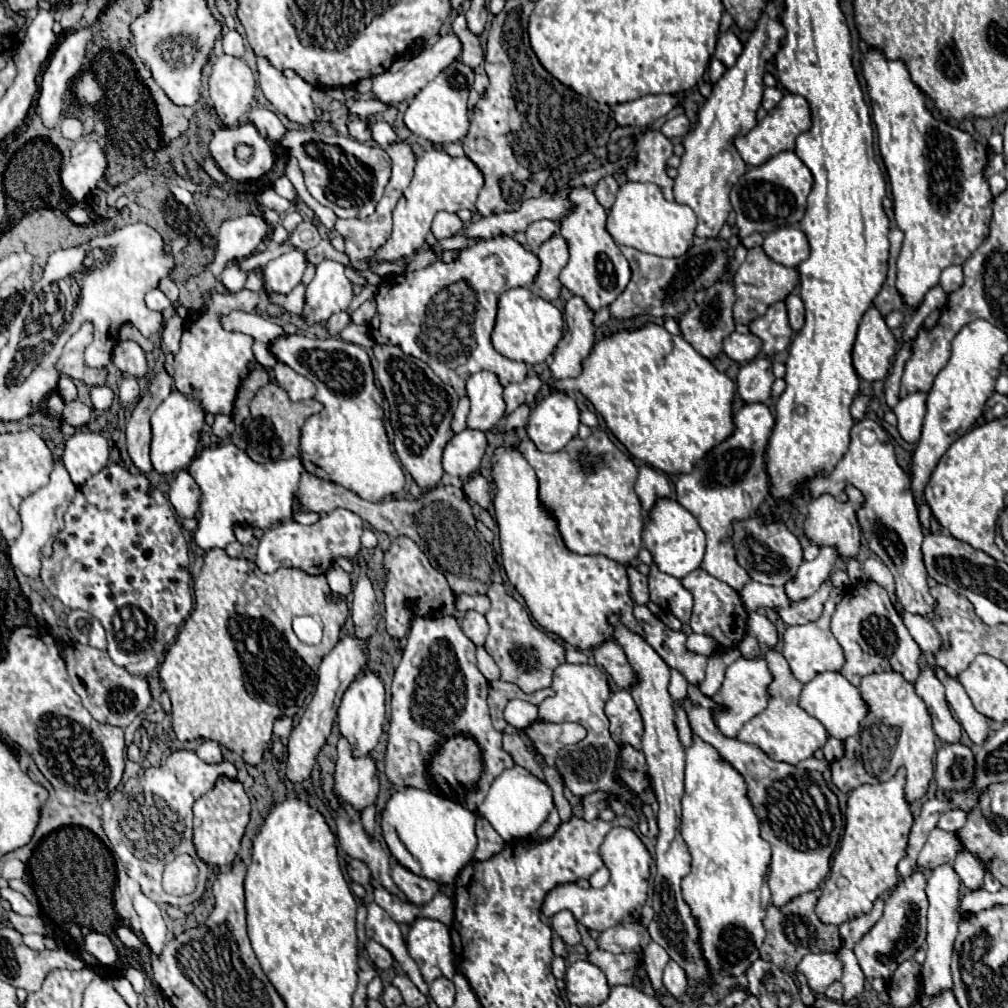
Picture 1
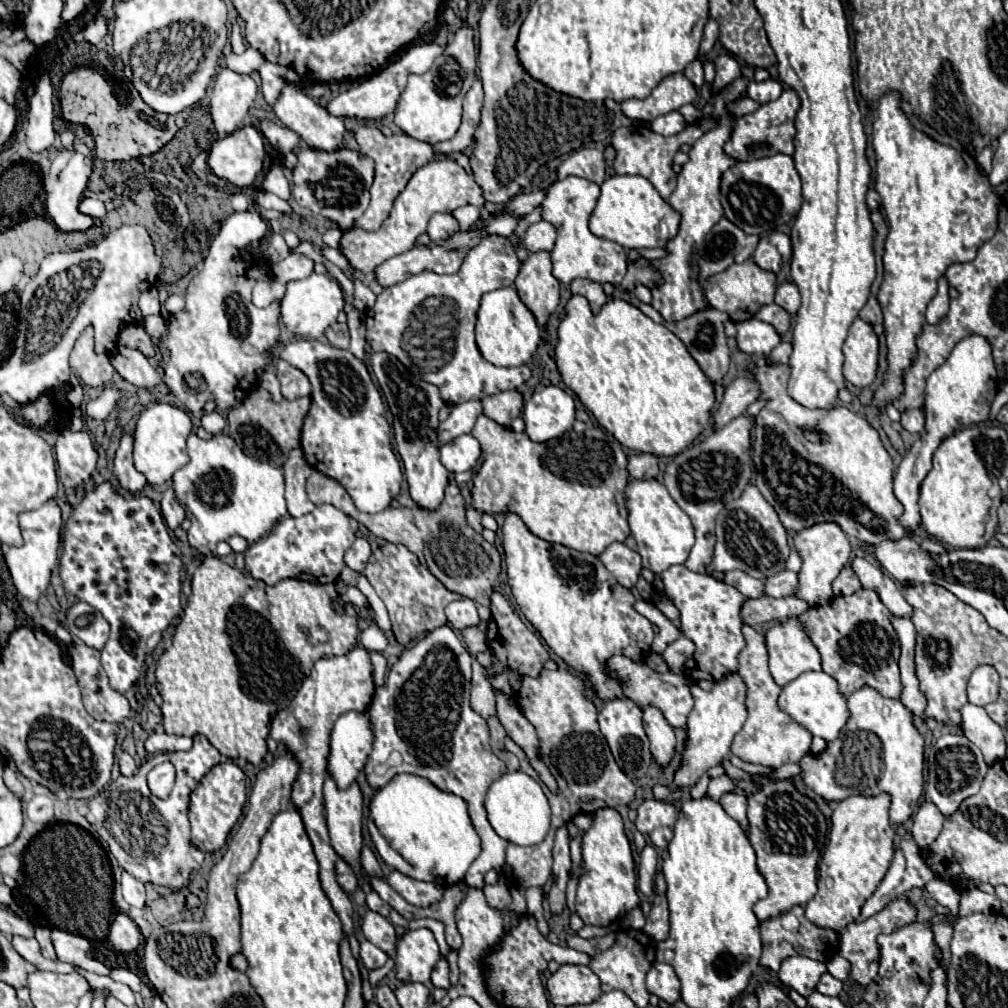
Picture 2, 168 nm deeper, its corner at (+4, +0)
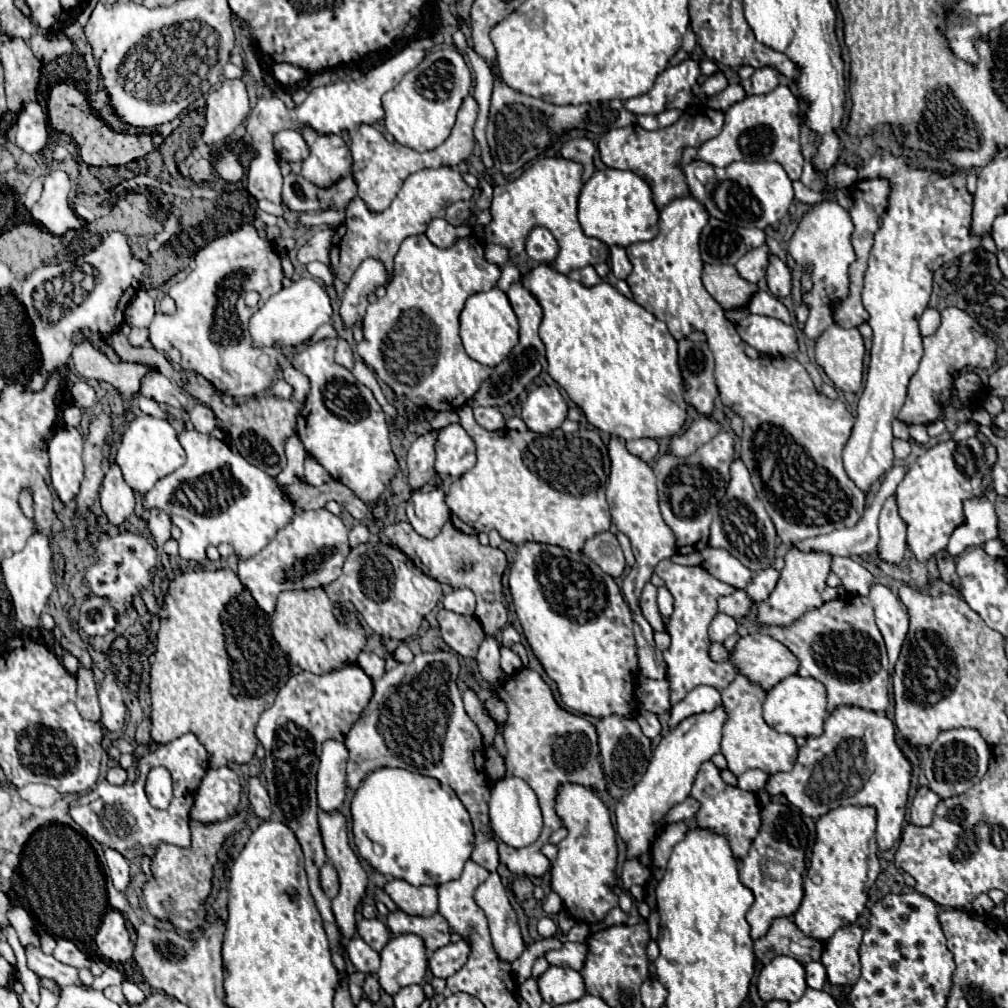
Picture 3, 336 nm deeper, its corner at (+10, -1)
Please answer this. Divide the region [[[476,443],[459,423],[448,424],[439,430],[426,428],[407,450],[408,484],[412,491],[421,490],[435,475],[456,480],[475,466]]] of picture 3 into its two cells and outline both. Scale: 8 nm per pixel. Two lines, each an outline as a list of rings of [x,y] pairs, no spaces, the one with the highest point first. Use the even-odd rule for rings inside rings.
[[[459,423],[448,424],[437,430],[435,469],[437,475],[456,480],[475,466],[476,443]]]
[[[426,428],[407,450],[408,484],[412,491],[421,490],[435,475],[437,430]]]

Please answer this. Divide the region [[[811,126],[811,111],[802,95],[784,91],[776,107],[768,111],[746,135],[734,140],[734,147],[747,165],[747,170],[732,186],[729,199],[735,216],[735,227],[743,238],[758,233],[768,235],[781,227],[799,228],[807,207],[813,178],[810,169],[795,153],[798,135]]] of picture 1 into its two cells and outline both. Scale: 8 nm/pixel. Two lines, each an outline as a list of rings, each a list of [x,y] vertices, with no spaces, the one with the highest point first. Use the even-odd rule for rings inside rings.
[[[784,91],[782,99],[776,107],[768,111],[766,117],[757,122],[757,125],[746,135],[737,137],[734,140],[734,147],[740,153],[747,167],[757,167],[782,151],[795,151],[796,137],[808,131],[809,126],[811,126],[811,111],[808,101],[802,95]]]
[[[782,151],[762,165],[748,167],[732,186],[729,195],[738,234],[743,238],[754,233],[765,236],[781,227],[799,228],[812,184],[810,169],[796,156],[795,151]]]

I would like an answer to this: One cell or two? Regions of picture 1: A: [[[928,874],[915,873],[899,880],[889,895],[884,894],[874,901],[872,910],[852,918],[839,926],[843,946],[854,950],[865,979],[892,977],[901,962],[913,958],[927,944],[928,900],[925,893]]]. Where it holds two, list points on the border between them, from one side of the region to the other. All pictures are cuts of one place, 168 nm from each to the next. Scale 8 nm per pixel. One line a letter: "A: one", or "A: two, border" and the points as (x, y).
A: two, border (888, 895), (884, 902), (882, 914), (852, 946), (853, 948)

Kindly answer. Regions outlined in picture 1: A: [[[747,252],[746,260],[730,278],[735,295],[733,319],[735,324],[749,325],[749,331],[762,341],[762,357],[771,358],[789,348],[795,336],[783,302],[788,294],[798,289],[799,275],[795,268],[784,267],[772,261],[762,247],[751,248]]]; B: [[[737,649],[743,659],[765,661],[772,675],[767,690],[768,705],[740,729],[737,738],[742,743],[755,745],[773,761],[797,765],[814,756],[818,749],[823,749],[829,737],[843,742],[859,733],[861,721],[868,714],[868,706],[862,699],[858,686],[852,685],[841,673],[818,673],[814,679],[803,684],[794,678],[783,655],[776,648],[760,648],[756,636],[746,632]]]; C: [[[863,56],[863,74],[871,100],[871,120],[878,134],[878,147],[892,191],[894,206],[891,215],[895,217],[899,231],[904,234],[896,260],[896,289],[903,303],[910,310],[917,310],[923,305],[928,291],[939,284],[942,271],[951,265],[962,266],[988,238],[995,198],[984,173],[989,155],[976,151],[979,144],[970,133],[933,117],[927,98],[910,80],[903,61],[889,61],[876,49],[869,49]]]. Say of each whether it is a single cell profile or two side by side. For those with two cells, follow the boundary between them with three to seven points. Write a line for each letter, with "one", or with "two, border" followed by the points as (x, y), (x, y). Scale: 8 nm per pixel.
A: two, border (782, 302), (774, 302), (749, 324)
B: two, border (804, 684), (800, 689), (797, 703), (823, 726), (829, 736)
C: one

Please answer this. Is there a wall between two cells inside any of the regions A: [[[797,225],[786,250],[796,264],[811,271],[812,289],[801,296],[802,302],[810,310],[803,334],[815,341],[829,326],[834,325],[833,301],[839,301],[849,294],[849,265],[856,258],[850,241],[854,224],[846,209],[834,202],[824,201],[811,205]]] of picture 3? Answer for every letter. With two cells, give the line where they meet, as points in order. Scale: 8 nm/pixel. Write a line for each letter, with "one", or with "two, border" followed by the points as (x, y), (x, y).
A: one

